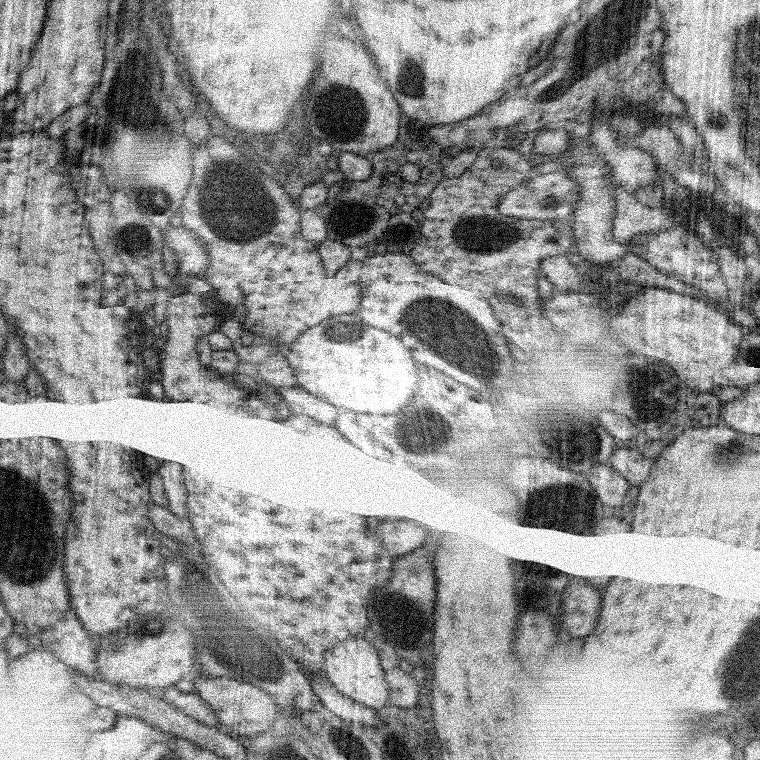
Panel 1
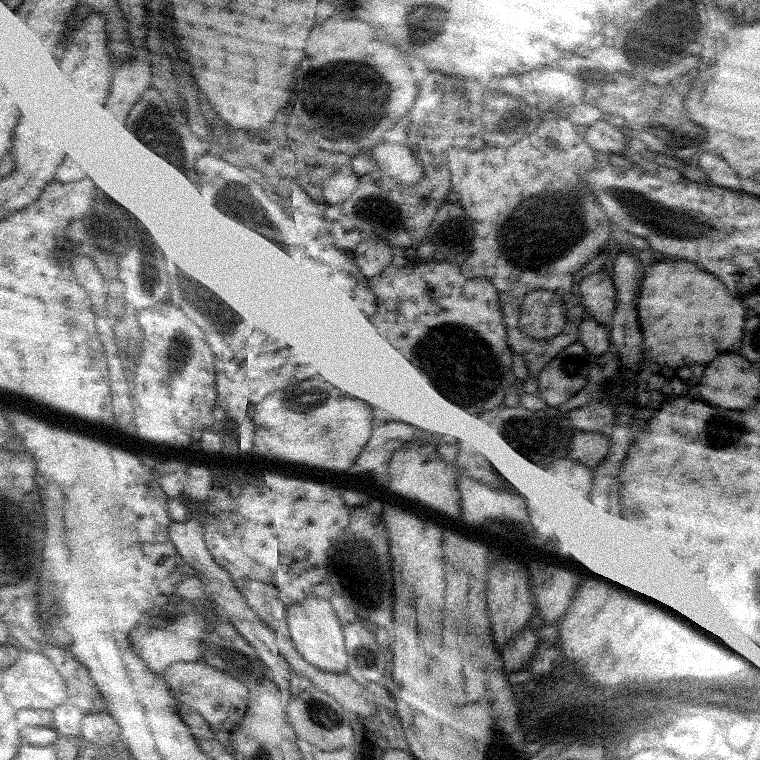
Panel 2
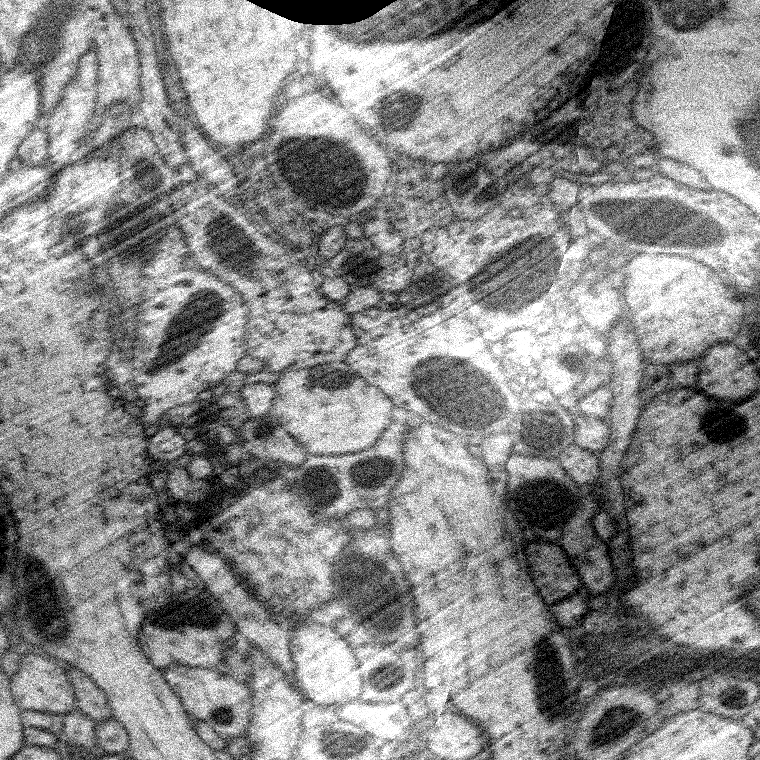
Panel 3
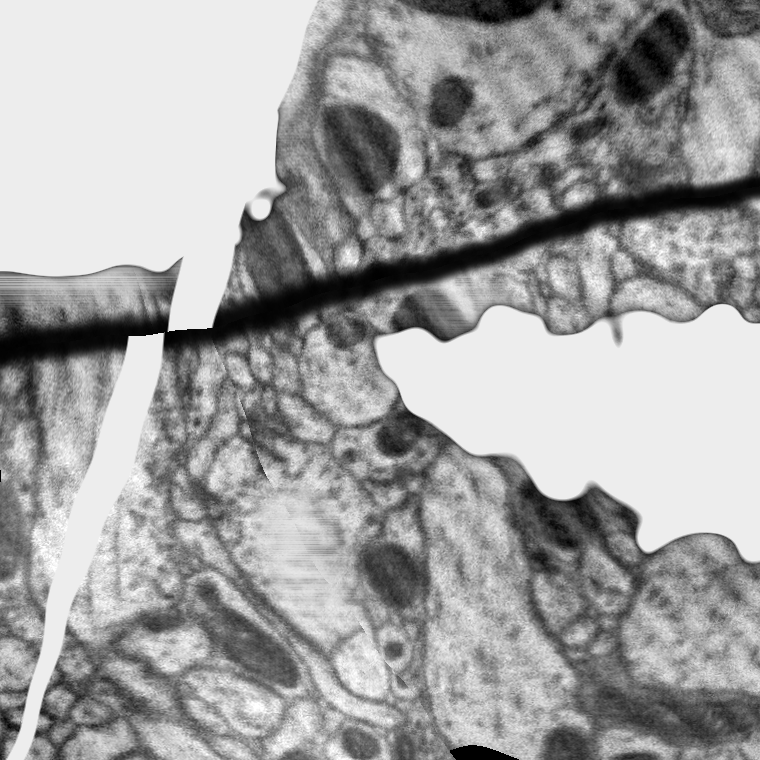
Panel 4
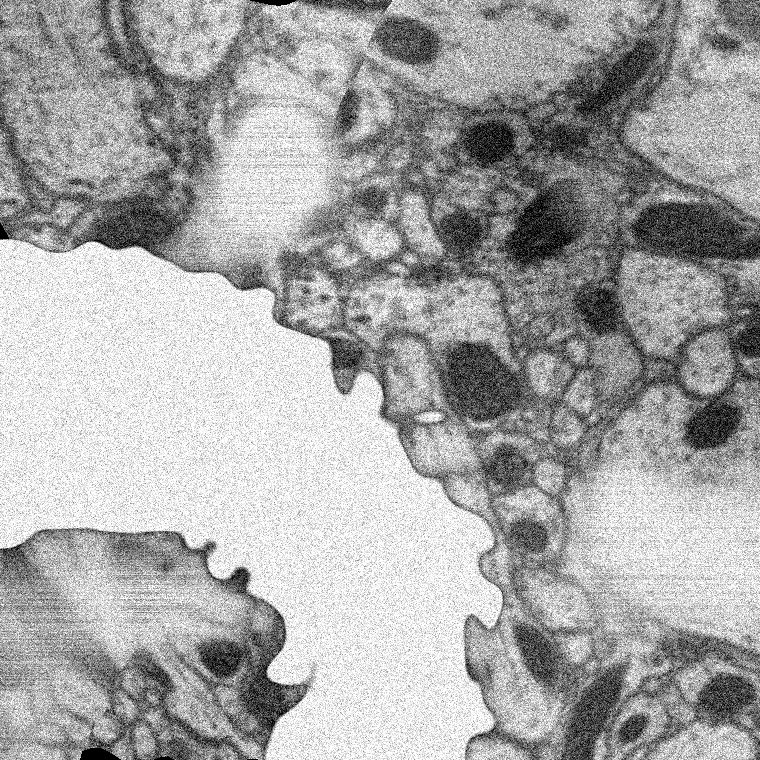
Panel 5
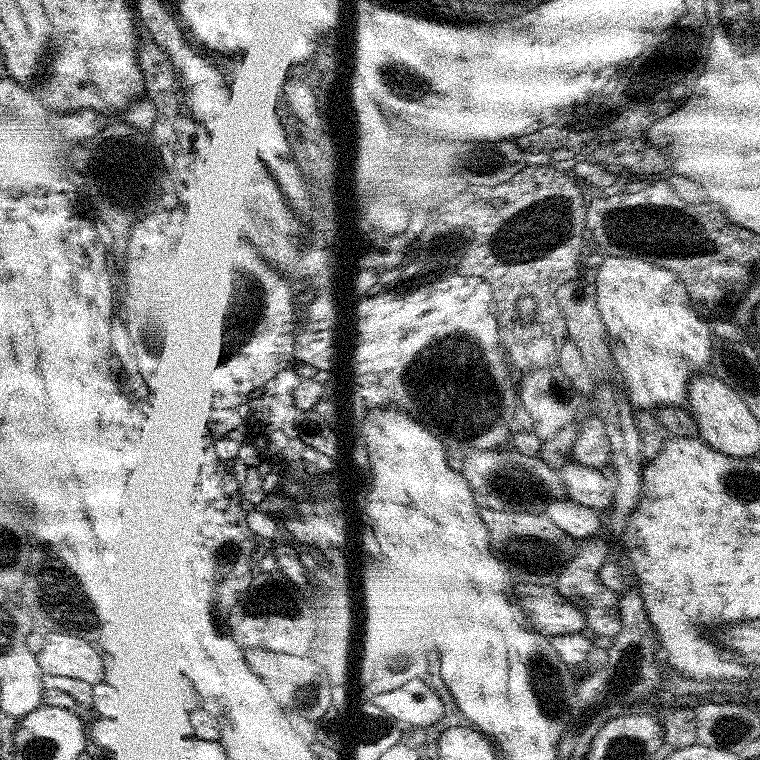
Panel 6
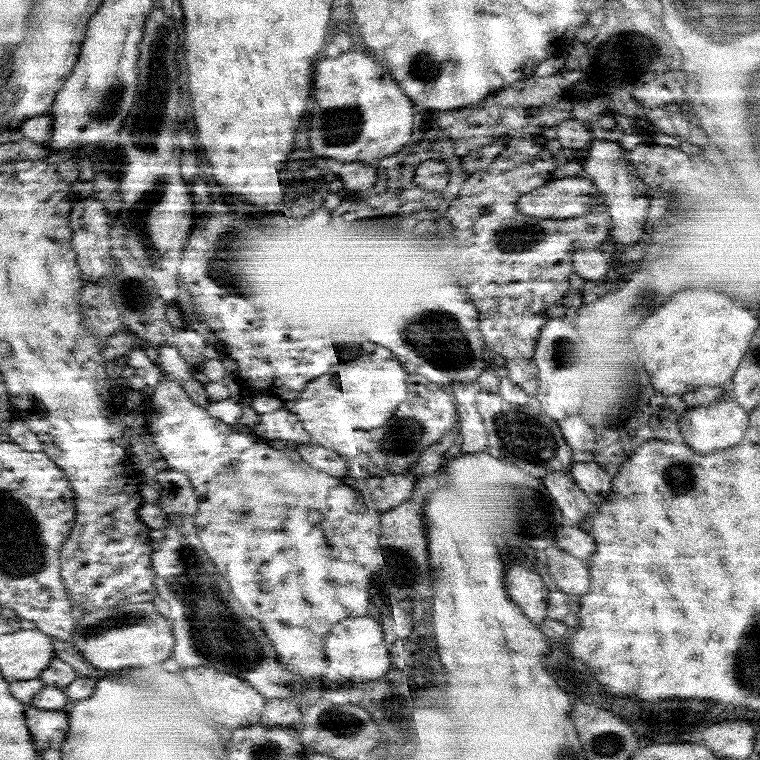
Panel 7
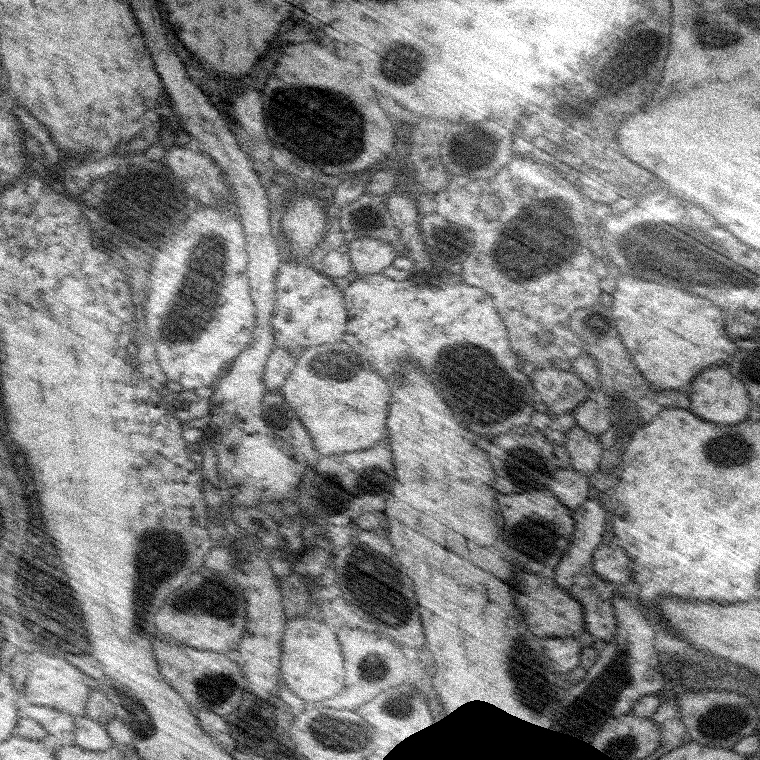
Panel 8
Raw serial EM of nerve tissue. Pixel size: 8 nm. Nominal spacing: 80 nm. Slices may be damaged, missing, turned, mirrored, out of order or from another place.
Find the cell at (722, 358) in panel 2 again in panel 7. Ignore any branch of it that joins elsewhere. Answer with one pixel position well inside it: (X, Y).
(720, 425)

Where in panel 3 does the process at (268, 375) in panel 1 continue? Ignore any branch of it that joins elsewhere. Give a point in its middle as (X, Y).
(259, 397)

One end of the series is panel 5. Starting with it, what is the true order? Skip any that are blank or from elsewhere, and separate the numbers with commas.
5, 8, 6, 3, 2, 4, 1, 7

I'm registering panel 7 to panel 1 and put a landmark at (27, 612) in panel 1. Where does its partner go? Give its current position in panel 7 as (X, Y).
(17, 604)

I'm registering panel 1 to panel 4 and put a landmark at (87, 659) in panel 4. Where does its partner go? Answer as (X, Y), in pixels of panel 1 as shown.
(102, 670)

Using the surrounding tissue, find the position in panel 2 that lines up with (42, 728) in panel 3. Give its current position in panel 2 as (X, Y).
(34, 729)

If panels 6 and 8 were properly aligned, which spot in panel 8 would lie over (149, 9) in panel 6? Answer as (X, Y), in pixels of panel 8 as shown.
(153, 37)

